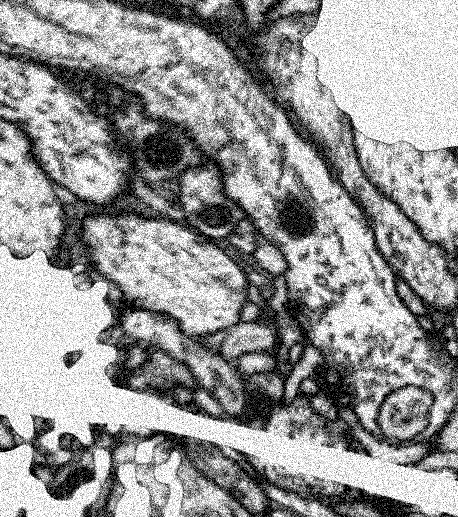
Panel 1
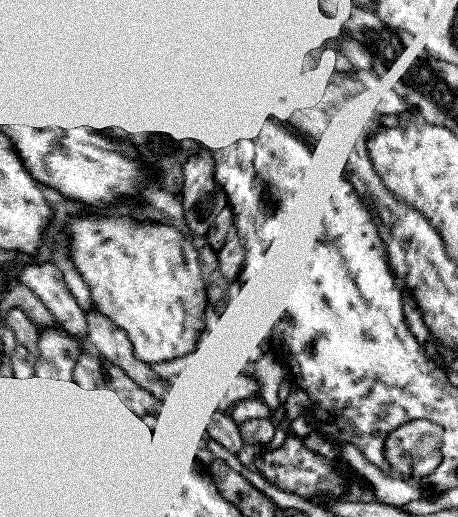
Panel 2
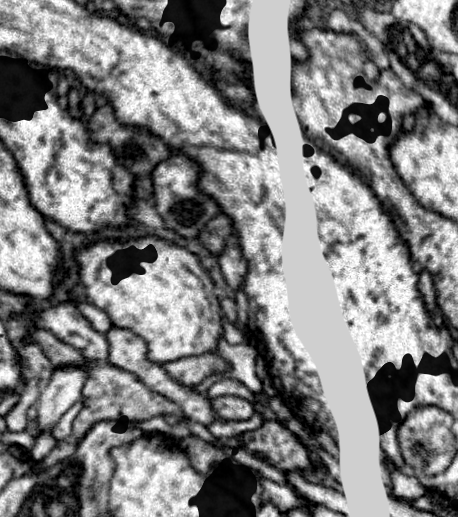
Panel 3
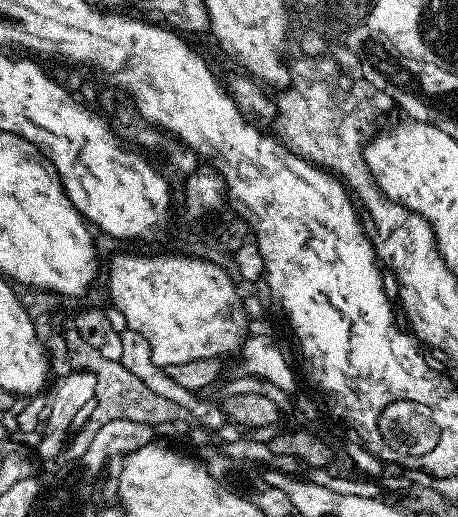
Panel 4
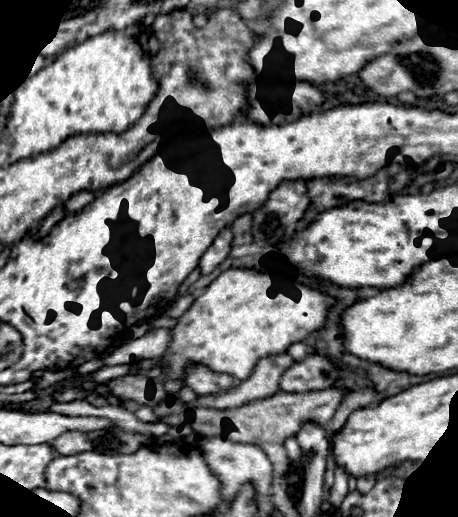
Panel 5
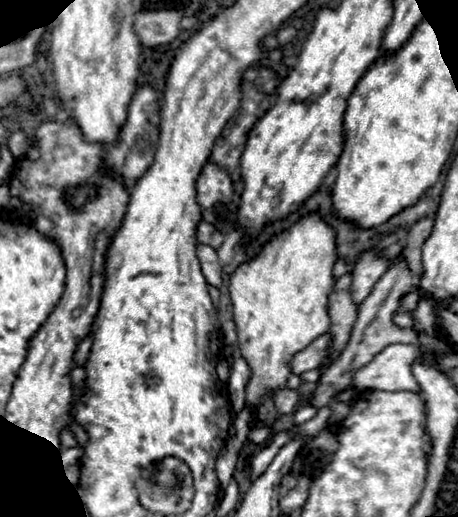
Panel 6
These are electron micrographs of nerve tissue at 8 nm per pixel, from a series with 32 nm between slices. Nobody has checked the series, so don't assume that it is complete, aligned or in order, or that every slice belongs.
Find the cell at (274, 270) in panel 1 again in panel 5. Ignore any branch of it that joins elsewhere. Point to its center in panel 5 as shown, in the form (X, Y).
(217, 254)

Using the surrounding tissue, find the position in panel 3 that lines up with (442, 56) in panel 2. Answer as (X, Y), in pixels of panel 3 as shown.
(447, 45)

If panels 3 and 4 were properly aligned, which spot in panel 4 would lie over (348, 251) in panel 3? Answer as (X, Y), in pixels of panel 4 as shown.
(321, 245)

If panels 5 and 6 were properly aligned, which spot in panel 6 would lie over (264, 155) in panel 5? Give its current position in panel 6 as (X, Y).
(168, 184)

